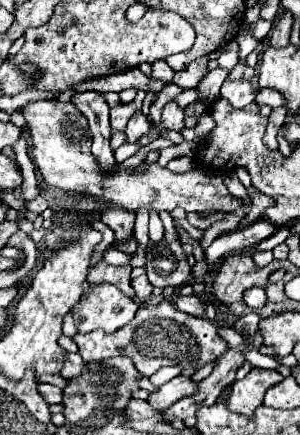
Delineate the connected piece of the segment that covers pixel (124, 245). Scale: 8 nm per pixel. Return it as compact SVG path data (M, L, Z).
M132 233L126 241L114 241L114 243L112 243L112 247L114 247L114 249L118 249L118 251L124 251L126 255L130 255L130 257L132 257L132 255L136 255L138 239L136 239L136 237L134 237L134 233Z

